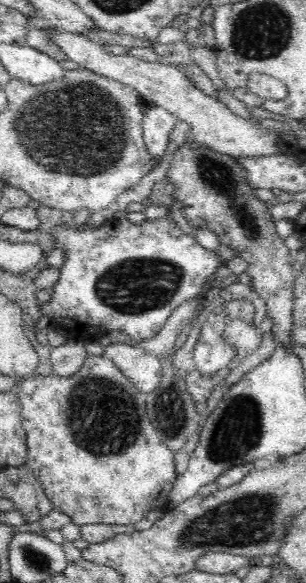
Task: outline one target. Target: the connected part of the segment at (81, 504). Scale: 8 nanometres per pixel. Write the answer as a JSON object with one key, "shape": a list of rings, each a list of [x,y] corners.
{"shape":[[[88,356],[79,372],[73,376],[41,376],[35,375],[28,377],[20,382],[16,390],[18,398],[22,405],[22,427],[26,431],[28,454],[26,464],[32,469],[36,480],[40,483],[47,498],[53,504],[52,508],[58,510],[72,518],[74,524],[78,526],[105,524],[105,525],[122,525],[136,524],[144,520],[148,512],[154,509],[167,508],[169,492],[173,487],[177,474],[174,469],[174,453],[158,437],[150,417],[147,415],[146,393],[140,392],[130,379],[116,367],[112,360],[104,356]]]}

